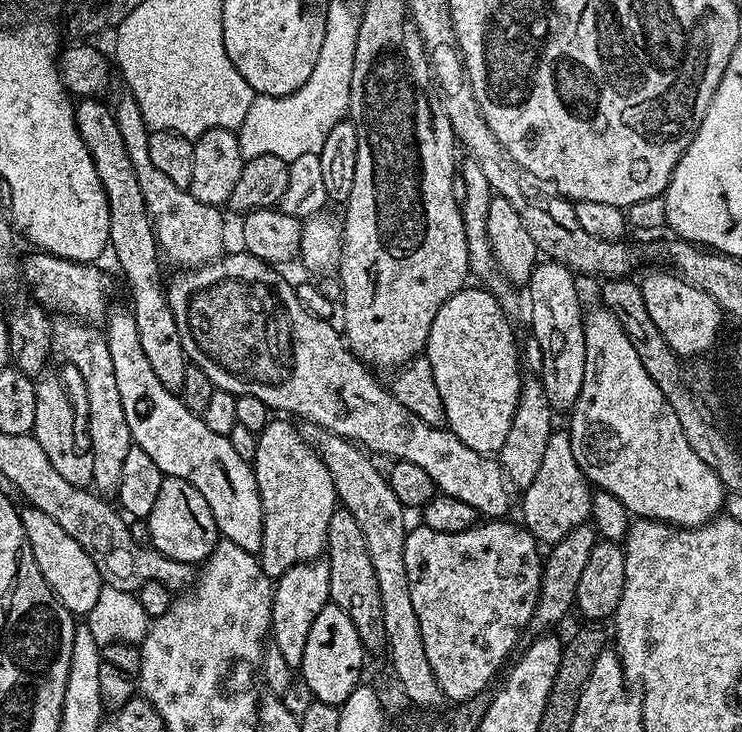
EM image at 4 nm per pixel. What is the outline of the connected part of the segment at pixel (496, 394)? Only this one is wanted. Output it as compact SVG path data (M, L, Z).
M465 286L454 293L449 300L434 314L434 322L430 326L430 338L426 354L430 358L430 367L434 369L434 383L438 385L438 395L442 398L442 406L446 406L446 422L448 431L453 432L470 450L478 450L485 454L498 454L502 450L502 442L506 442L506 433L510 431L510 422L514 422L514 414L520 397L520 386L522 383L522 371L520 372L520 352L516 349L516 336L512 333L512 324L509 313L502 310L502 306L488 293L483 286Z

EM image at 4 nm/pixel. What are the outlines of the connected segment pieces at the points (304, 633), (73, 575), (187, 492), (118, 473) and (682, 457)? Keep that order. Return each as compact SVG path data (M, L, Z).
M327 559L308 560L305 564L294 566L280 576L272 590L272 631L270 640L286 658L292 669L299 669L302 654L306 654L306 638L310 634L310 626L314 626L314 618L322 614L322 610L330 603L330 566Z
M28 506L20 512L20 521L26 530L26 540L30 542L30 550L34 554L34 562L38 562L38 570L42 570L42 578L50 586L52 593L66 606L73 617L81 618L87 612L97 611L102 600L102 581L98 574L98 566L90 562L90 554L50 514L42 514L42 510Z
M165 476L162 490L158 490L158 499L154 501L154 510L150 510L146 519L151 547L178 562L199 566L214 550L218 539L214 514L210 514L206 498L202 498L202 494L198 494L198 490L194 490L194 486L190 486L190 482L182 478Z
M63 314L57 315L52 320L52 338L57 349L64 351L64 356L76 367L80 380L84 383L84 404L88 407L88 440L87 447L94 454L94 474L91 487L100 494L115 494L122 482L122 466L126 462L126 454L134 447L130 426L126 426L126 414L122 410L122 398L118 395L118 382L114 378L114 361L110 358L110 346L107 335L100 332L99 327L91 323L77 320Z
M589 307L584 313L586 374L582 374L582 390L578 394L575 406L570 410L572 421L566 425L570 445L573 446L574 461L584 473L584 479L589 485L597 484L595 487L599 491L614 494L614 498L618 498L618 502L622 502L622 506L626 506L629 514L636 518L660 520L664 524L674 524L678 528L697 528L708 523L709 520L715 520L717 516L721 515L726 499L723 482L720 481L713 468L706 466L706 462L702 462L702 458L698 458L698 454L694 454L690 442L686 442L686 434L682 434L682 422L678 422L678 414L674 414L674 410L670 406L670 402L666 402L662 390L658 390L658 386L654 386L654 378L650 378L650 374L646 374L646 369L642 367L642 361L634 351L634 346L630 346L630 338L626 338L626 330L622 330L622 326L618 326L618 320L614 318L614 314L610 314L608 308L595 307L592 309Z

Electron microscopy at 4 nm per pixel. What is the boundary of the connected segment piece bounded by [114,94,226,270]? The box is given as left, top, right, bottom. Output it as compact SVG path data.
M124 94L114 104L118 131L122 133L122 142L126 142L126 154L130 154L130 162L134 166L134 174L138 174L138 186L142 186L142 198L148 207L148 215L152 218L152 227L156 229L156 243L163 259L168 260L180 270L201 268L225 255L224 248L224 216L215 204L203 204L194 198L192 193L181 190L150 162L149 126L142 118L142 110L138 110L138 102L131 94Z

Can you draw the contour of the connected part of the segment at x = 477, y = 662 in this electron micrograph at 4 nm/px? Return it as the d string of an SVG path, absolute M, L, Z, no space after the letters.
M492 518L458 534L442 534L417 526L404 538L406 578L410 578L410 599L418 613L418 626L422 626L426 659L430 661L430 670L434 670L434 678L438 678L438 686L452 702L472 700L489 691L488 683L500 667L505 667L504 659L513 655L512 647L519 642L520 631L527 629L538 602L542 552L525 527L508 522L504 518Z

